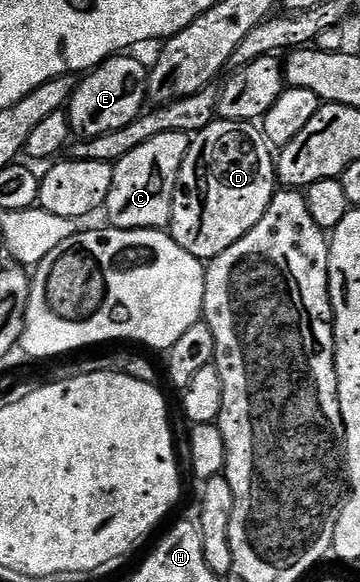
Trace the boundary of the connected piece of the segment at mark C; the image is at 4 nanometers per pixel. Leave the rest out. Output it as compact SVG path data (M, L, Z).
M159 133L159 137L143 141L139 149L131 149L127 157L113 164L111 193L107 193L103 208L103 215L109 218L108 226L152 231L168 228L175 185L183 157L187 157L190 138L187 133Z

